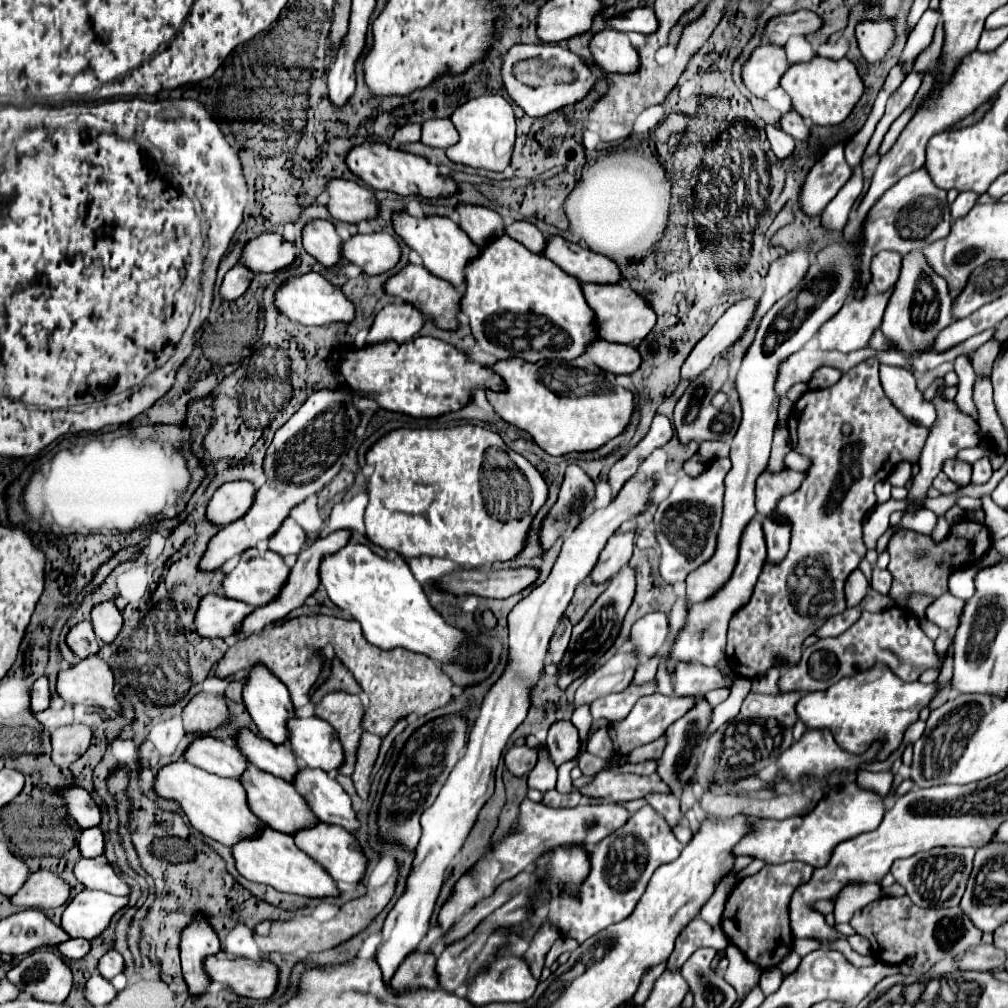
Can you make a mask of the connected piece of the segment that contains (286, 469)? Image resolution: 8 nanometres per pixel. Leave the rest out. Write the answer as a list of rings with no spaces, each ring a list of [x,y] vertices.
[[[345,384],[335,390],[321,388],[275,432],[263,462],[267,482],[257,490],[251,510],[211,538],[199,564],[203,570],[217,570],[233,556],[241,556],[257,542],[271,538],[289,516],[291,508],[317,494],[339,474],[343,460],[355,442],[355,428],[359,426],[359,410],[353,404],[353,396],[353,390]]]

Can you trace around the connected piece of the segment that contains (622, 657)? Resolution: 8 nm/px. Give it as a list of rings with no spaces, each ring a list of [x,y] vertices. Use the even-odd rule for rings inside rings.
[[[619,650],[613,658],[609,658],[603,666],[587,676],[575,694],[575,702],[587,704],[595,702],[599,696],[623,692],[623,688],[631,684],[637,664],[635,650]]]

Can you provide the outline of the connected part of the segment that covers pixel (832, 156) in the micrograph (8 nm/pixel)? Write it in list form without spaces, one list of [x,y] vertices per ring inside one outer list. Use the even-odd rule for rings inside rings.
[[[833,144],[827,156],[819,164],[815,164],[815,168],[811,168],[811,172],[807,174],[799,196],[799,204],[805,210],[805,214],[819,214],[847,184],[851,176],[853,168],[845,162],[843,148],[839,148],[839,144]]]

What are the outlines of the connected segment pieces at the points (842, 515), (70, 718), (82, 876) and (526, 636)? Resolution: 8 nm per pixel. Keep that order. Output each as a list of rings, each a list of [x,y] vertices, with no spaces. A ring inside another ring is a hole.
[[[867,358],[867,360],[859,362],[855,368],[851,368],[849,372],[845,372],[837,384],[833,384],[833,386],[829,386],[829,388],[805,392],[805,394],[795,402],[795,406],[793,406],[793,410],[791,410],[791,416],[789,416],[789,422],[787,422],[787,430],[789,430],[789,436],[791,436],[791,448],[793,448],[795,452],[799,452],[799,454],[811,456],[811,458],[813,458],[813,466],[811,466],[811,470],[807,472],[807,480],[803,482],[803,486],[801,486],[797,492],[793,492],[791,496],[785,496],[785,498],[779,502],[779,506],[777,506],[777,514],[783,516],[783,518],[787,518],[787,520],[793,524],[793,540],[791,540],[791,548],[789,548],[787,556],[785,556],[779,564],[765,564],[765,566],[763,566],[763,572],[761,572],[761,576],[759,576],[759,582],[757,582],[757,586],[755,586],[755,590],[753,590],[753,596],[751,596],[749,604],[747,604],[745,608],[741,608],[741,610],[731,618],[731,622],[729,622],[729,632],[727,632],[727,660],[729,660],[731,670],[733,670],[737,676],[743,676],[743,678],[755,678],[755,676],[759,676],[759,674],[765,674],[769,668],[775,666],[775,656],[785,658],[785,660],[787,660],[787,668],[789,668],[791,664],[795,664],[795,660],[799,660],[801,648],[803,648],[803,640],[805,640],[807,636],[815,634],[815,630],[817,630],[827,618],[845,612],[845,608],[847,608],[847,606],[845,606],[845,594],[843,594],[845,580],[847,580],[847,576],[849,576],[853,570],[859,568],[861,560],[863,560],[865,554],[867,554],[867,548],[865,548],[865,544],[863,544],[863,520],[865,520],[865,516],[877,506],[877,496],[875,496],[875,492],[873,492],[873,486],[875,486],[879,480],[885,480],[895,464],[899,464],[899,462],[903,462],[903,460],[907,460],[907,462],[911,462],[911,464],[917,462],[917,460],[919,460],[919,454],[921,454],[921,450],[923,450],[927,432],[929,432],[927,428],[923,428],[923,426],[913,424],[911,420],[907,420],[897,408],[891,408],[891,400],[885,396],[885,392],[883,392],[883,388],[881,388],[881,382],[879,382],[879,362],[877,362],[877,358]],[[847,422],[853,426],[853,432],[851,432],[849,436],[841,434],[841,426],[847,424]]]
[[[65,704],[61,710],[53,710],[53,708],[47,708],[43,712],[35,712],[35,718],[47,728],[47,730],[55,730],[59,726],[65,726],[65,724],[73,724],[75,722],[75,716],[73,716],[73,706],[71,704]]]
[[[105,856],[99,858],[81,858],[75,866],[75,876],[79,882],[85,884],[89,890],[103,890],[113,896],[129,896],[129,884],[119,878],[113,866],[107,862]]]
[[[637,474],[633,476],[617,494],[617,498],[601,508],[595,510],[591,516],[585,516],[577,528],[565,538],[561,554],[549,574],[549,578],[537,586],[527,598],[523,598],[511,612],[509,612],[509,664],[505,674],[495,682],[481,704],[481,714],[471,730],[469,746],[465,756],[457,762],[453,772],[449,774],[447,782],[443,784],[437,800],[431,808],[427,808],[421,816],[423,836],[417,844],[417,854],[413,860],[413,870],[407,880],[407,890],[389,912],[383,930],[381,930],[381,944],[373,960],[383,972],[383,982],[389,984],[399,964],[417,950],[419,942],[429,930],[429,920],[435,910],[435,902],[445,878],[445,870],[453,856],[461,850],[481,806],[491,798],[495,786],[495,768],[501,760],[503,748],[507,738],[515,732],[515,728],[525,720],[529,710],[529,692],[535,686],[539,672],[543,670],[543,656],[547,652],[549,640],[559,624],[567,604],[573,598],[575,588],[591,574],[595,568],[601,550],[605,548],[607,540],[617,532],[623,522],[633,520],[641,512],[647,510],[651,504],[651,492],[657,484],[657,478]]]

